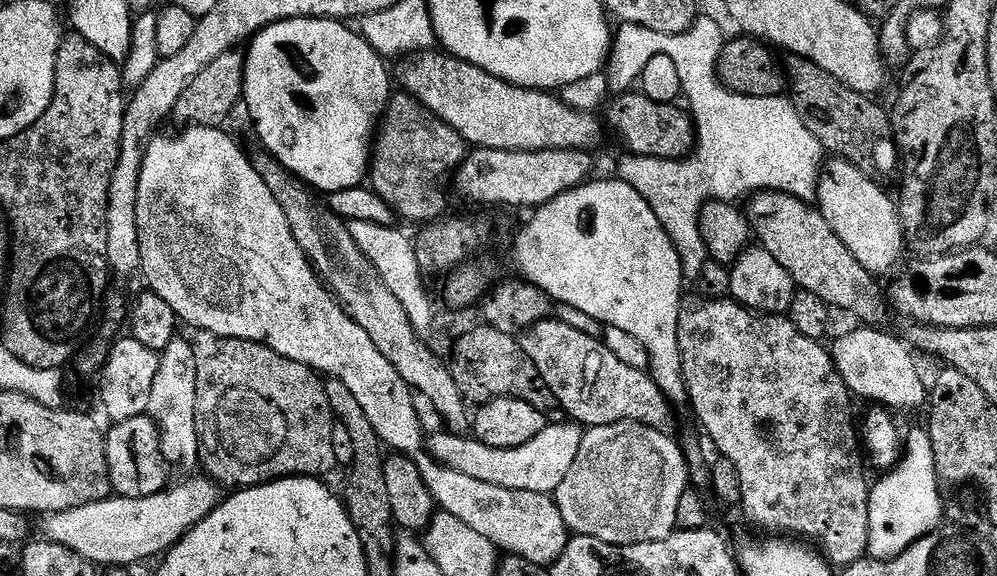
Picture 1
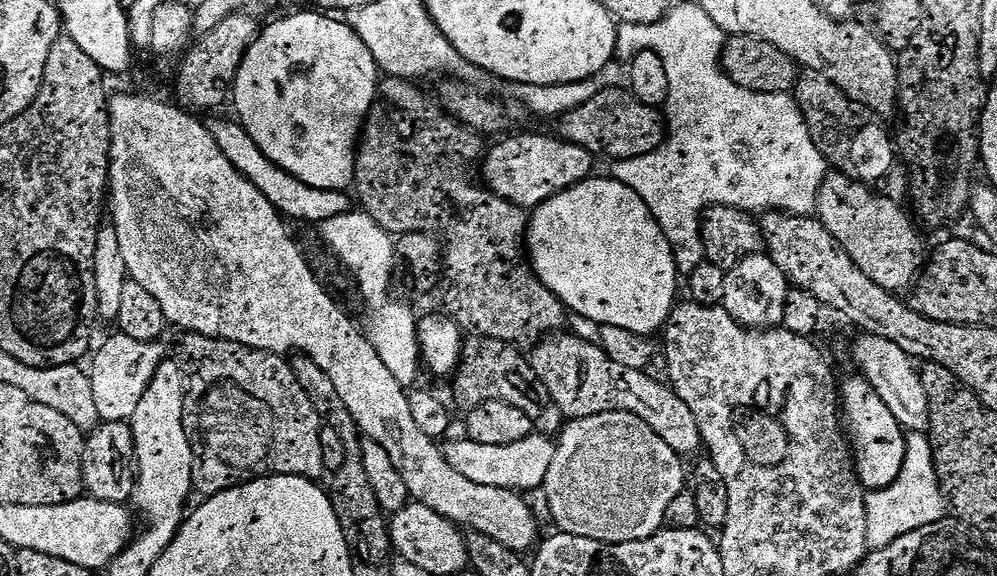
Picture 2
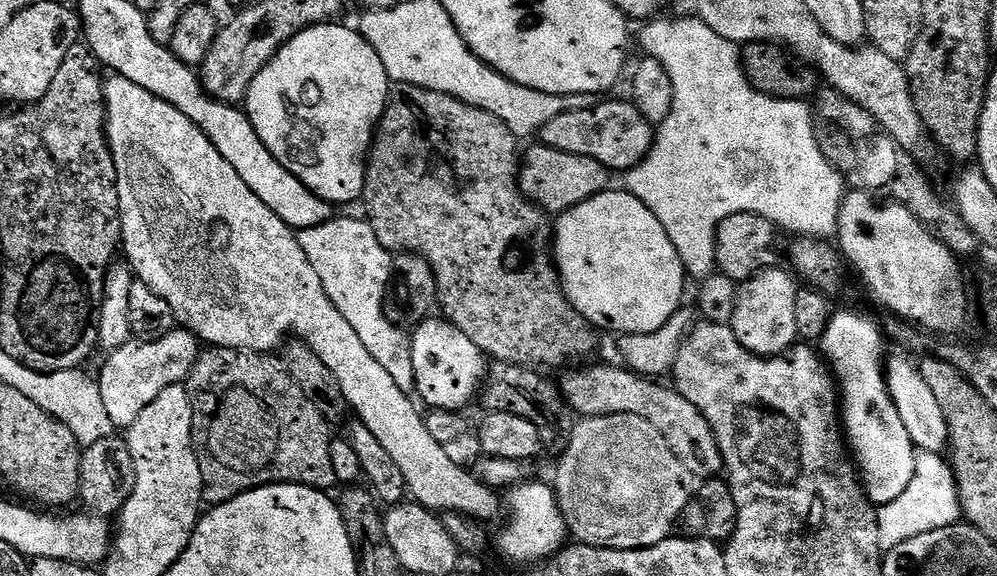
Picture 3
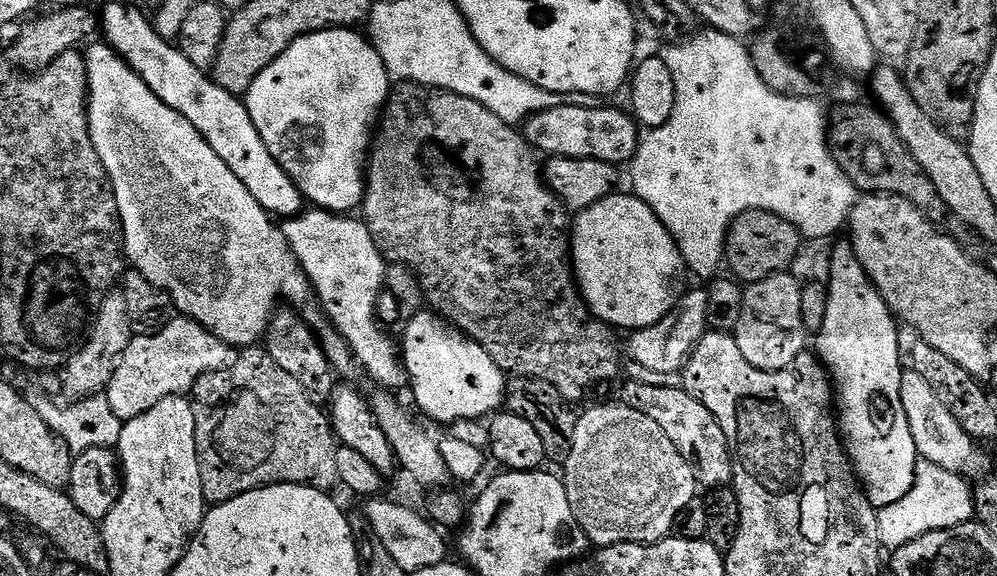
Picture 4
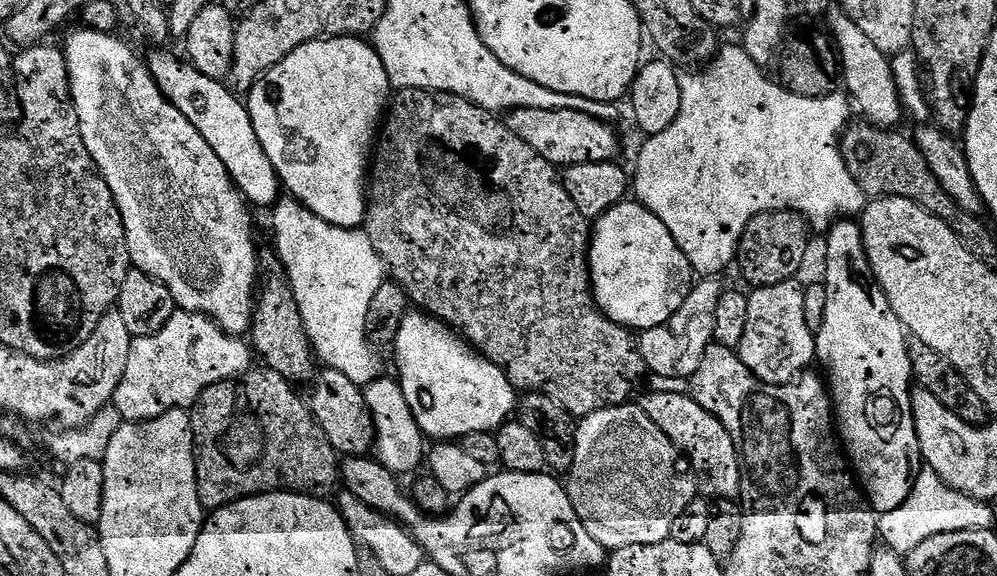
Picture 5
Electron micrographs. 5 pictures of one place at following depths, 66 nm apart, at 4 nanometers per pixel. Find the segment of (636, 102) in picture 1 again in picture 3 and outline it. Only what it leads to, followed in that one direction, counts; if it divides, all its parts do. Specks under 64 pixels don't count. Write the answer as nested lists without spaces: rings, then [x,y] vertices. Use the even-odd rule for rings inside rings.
[[[604,100],[601,104],[593,103],[587,108],[572,108],[558,114],[558,118],[550,118],[550,122],[540,129],[539,139],[546,146],[594,158],[613,173],[623,174],[648,157],[648,151],[656,140],[654,125],[635,103],[625,100]]]

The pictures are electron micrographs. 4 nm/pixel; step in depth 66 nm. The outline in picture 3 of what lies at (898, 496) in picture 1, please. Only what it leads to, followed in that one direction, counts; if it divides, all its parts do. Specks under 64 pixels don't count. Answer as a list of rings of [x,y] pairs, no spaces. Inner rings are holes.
[[[920,452],[910,486],[906,486],[905,492],[894,498],[894,502],[879,505],[876,521],[881,549],[893,548],[918,534],[955,524],[961,516],[960,491],[956,489],[956,476],[952,473],[951,463],[939,452]]]

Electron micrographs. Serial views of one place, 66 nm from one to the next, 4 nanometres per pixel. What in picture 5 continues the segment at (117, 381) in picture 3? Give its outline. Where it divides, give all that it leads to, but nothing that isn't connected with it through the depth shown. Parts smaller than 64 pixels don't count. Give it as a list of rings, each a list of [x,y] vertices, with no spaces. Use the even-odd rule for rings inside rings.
[[[177,310],[170,322],[166,322],[166,326],[162,326],[162,330],[158,330],[153,336],[137,336],[133,339],[129,361],[116,390],[114,405],[124,422],[153,420],[175,408],[188,410],[210,386],[243,376],[253,367],[252,360],[254,362],[253,349],[241,337],[226,334],[209,316]]]

